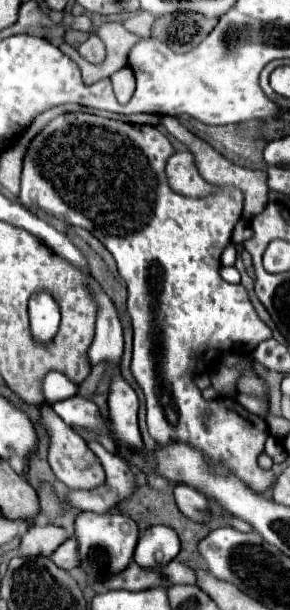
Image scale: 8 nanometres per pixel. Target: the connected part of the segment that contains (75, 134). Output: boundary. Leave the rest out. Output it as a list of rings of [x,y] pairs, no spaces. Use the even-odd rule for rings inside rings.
[[[64,114],[54,118],[28,146],[22,170],[20,202],[40,208],[54,218],[66,220],[70,226],[90,230],[114,256],[120,276],[128,286],[128,314],[134,326],[132,374],[146,394],[148,432],[158,446],[184,442],[198,448],[212,464],[218,476],[238,476],[254,492],[264,492],[274,482],[272,470],[258,466],[258,456],[268,438],[264,418],[246,412],[226,396],[204,400],[194,386],[196,368],[204,358],[220,358],[234,342],[264,342],[272,338],[272,330],[258,318],[248,292],[240,284],[224,281],[218,270],[221,254],[230,242],[232,228],[242,216],[242,196],[234,186],[218,186],[218,192],[204,198],[188,198],[176,194],[166,184],[164,164],[172,154],[168,138],[154,126],[126,124],[94,114]]]

